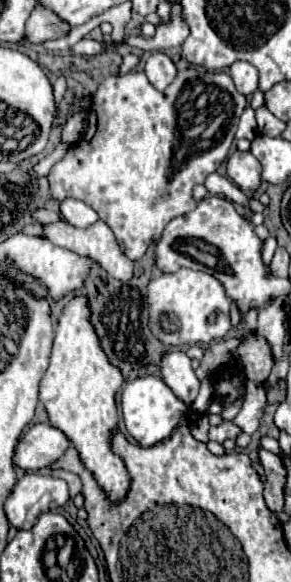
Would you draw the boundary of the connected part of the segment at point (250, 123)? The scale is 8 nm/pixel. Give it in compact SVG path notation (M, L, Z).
M251 106L245 108L241 122L239 122L239 130L237 130L237 138L247 138L253 140L257 136L257 124L255 124L255 112Z

